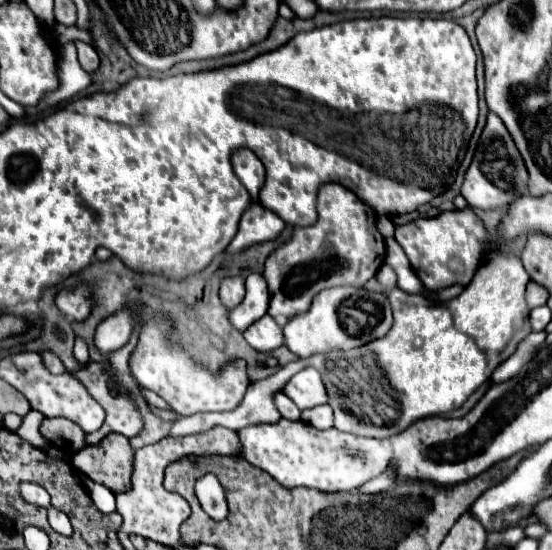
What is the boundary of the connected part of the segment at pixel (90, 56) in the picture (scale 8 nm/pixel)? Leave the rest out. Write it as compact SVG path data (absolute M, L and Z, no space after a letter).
M76 41L76 49L78 49L78 61L86 71L92 73L94 69L98 69L100 59L98 59L98 53L94 51L94 47L86 45L84 41Z

